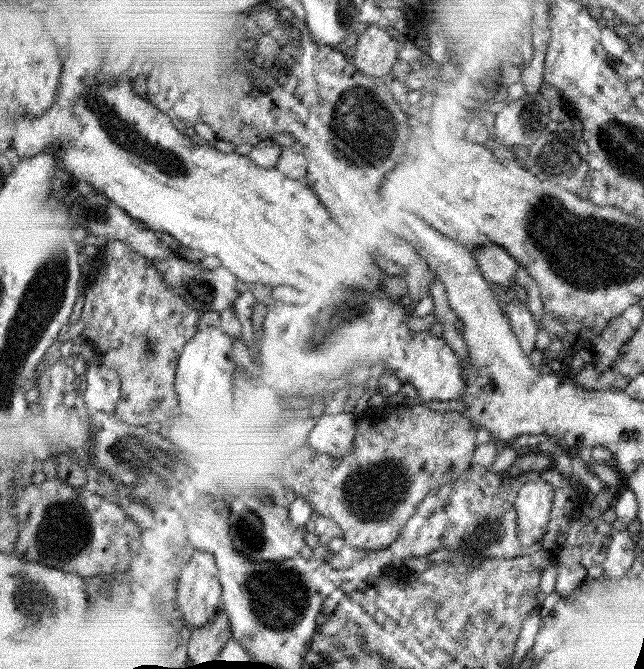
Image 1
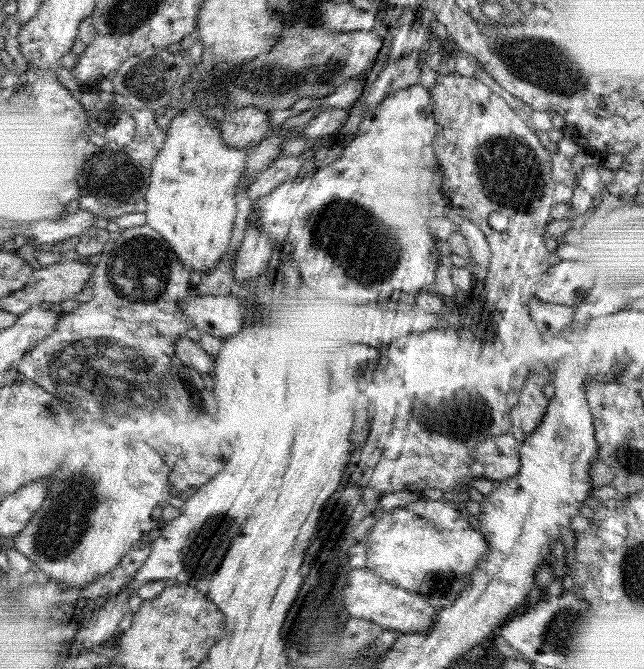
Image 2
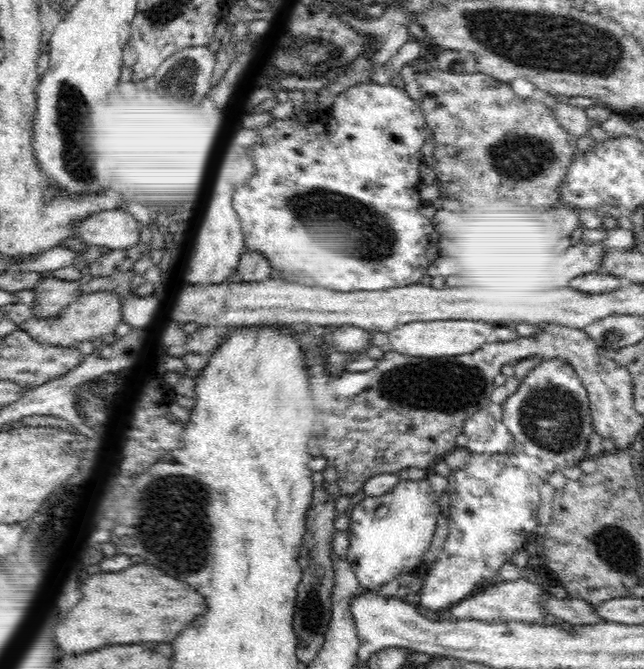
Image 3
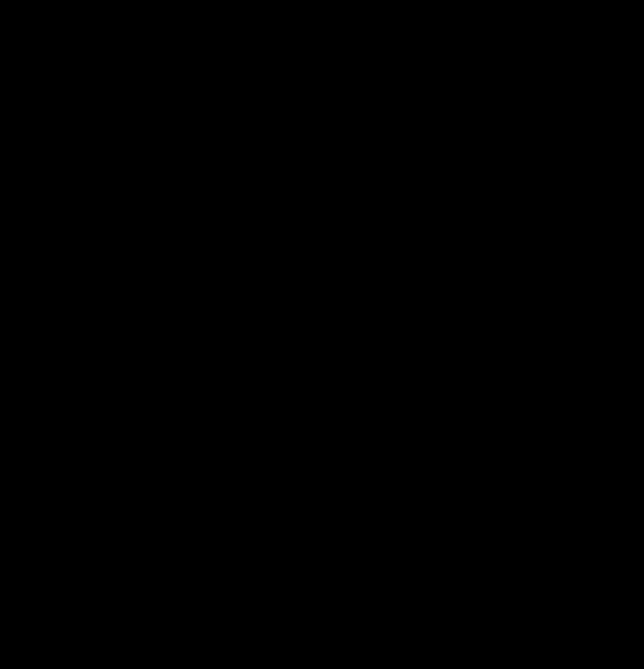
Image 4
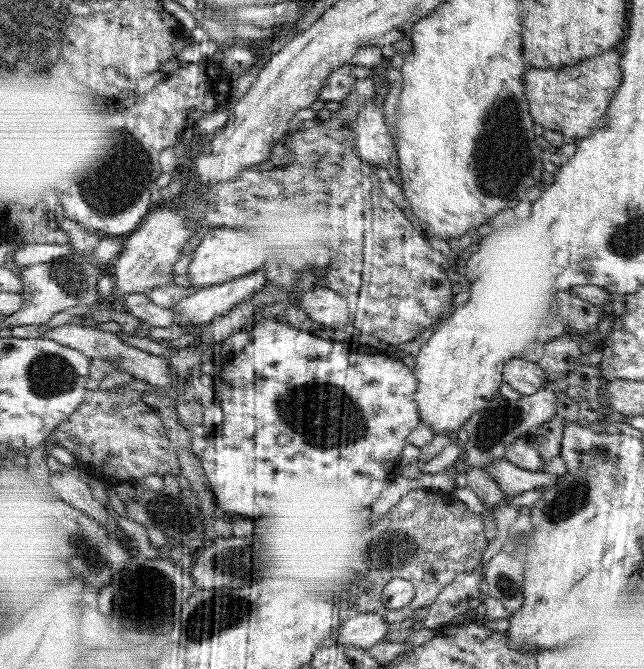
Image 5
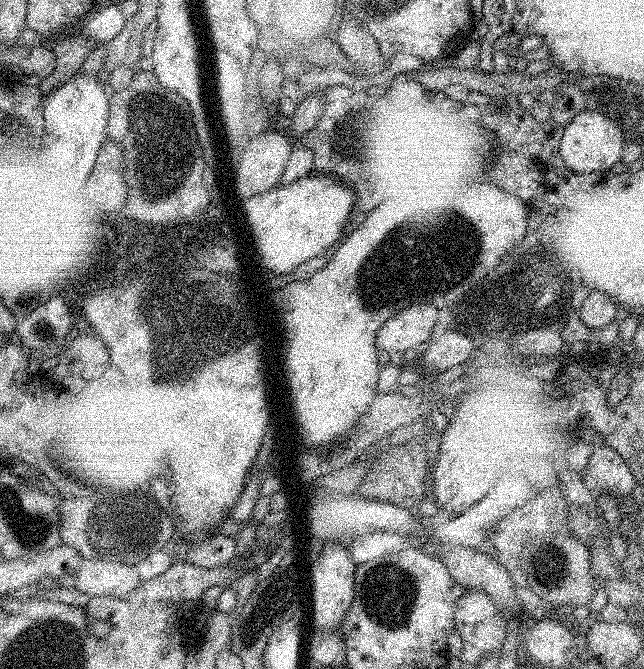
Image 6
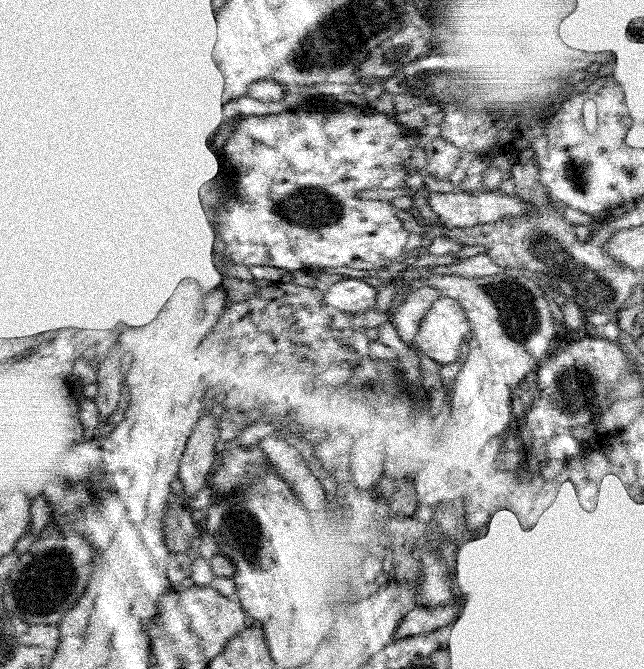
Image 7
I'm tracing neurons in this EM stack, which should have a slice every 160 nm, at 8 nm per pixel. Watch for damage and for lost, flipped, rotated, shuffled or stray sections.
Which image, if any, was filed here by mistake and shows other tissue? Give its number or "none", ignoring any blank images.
6

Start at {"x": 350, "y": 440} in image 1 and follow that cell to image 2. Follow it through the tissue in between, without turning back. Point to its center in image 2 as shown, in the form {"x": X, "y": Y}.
{"x": 477, "y": 241}

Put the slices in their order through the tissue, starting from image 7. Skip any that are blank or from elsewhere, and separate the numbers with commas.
7, 5, 3, 2, 1

